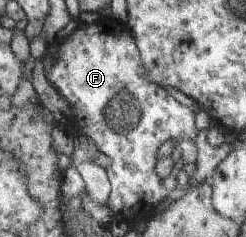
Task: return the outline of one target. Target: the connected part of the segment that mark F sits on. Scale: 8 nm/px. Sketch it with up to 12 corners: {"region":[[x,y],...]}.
{"region":[[127,23],[74,30],[46,78],[111,159],[115,218],[168,196],[158,150],[196,116]]}

